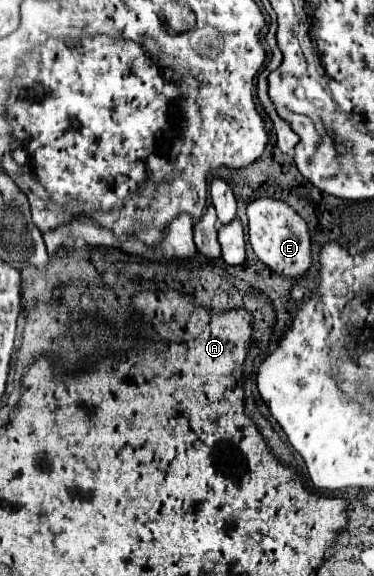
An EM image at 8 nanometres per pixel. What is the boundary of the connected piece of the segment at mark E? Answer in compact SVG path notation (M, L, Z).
M259 198L247 206L249 242L257 258L285 278L299 278L311 268L311 236L307 222L285 202Z

